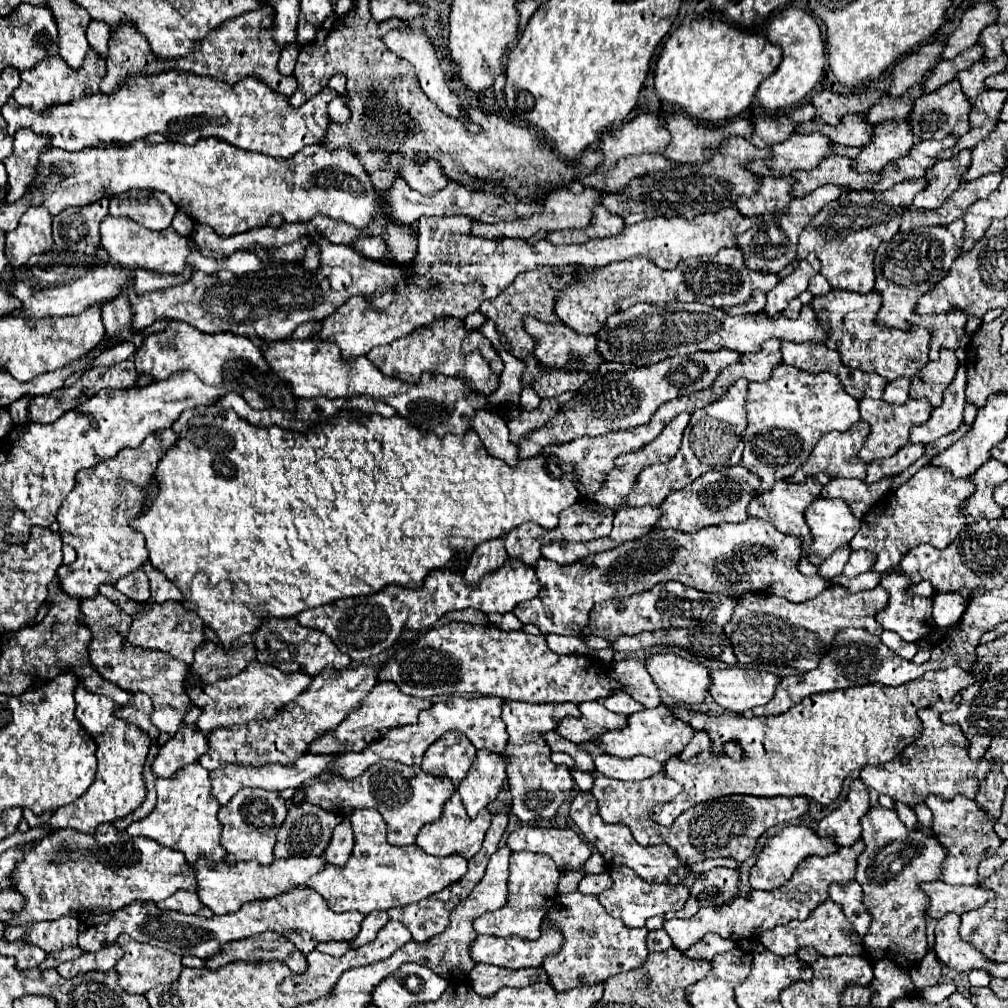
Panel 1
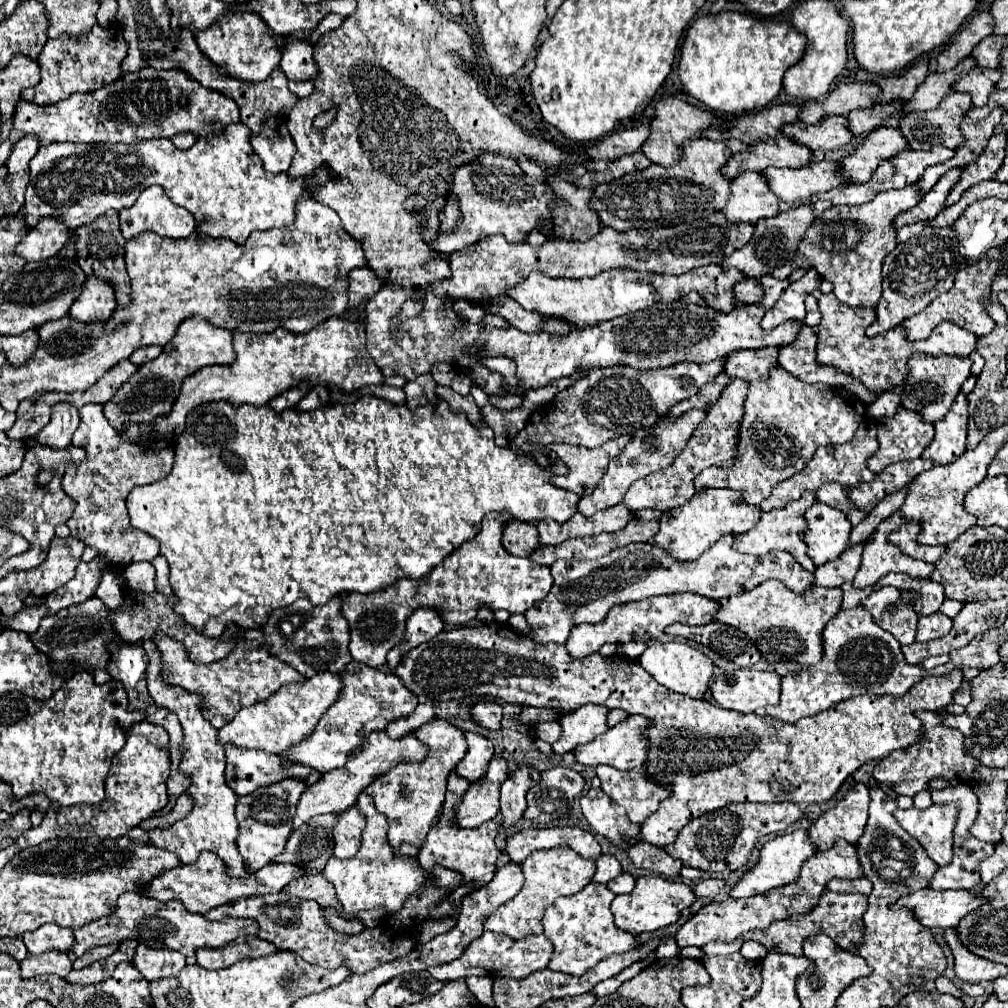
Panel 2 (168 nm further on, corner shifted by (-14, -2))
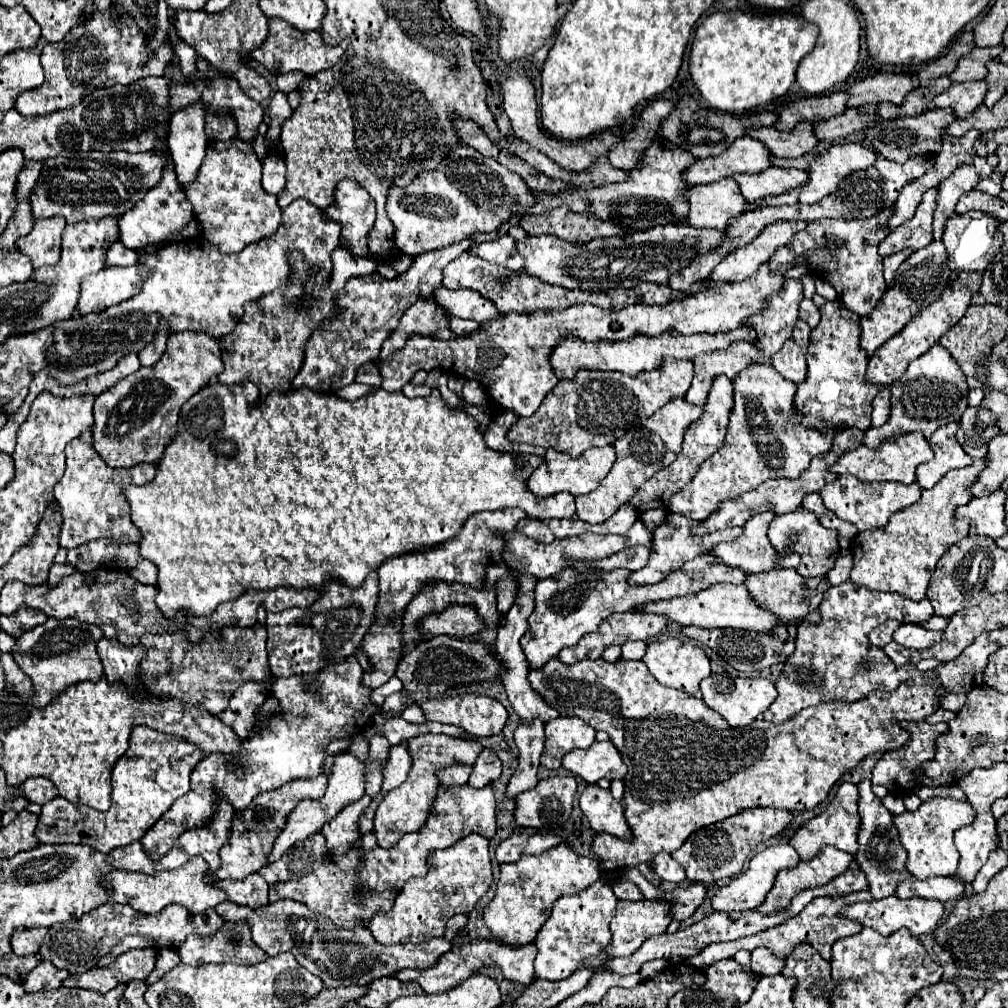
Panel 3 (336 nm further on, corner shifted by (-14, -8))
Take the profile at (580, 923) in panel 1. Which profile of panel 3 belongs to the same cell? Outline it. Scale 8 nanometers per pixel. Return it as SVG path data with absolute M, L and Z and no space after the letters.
M596 881L588 889L580 891L580 895L564 895L554 903L550 919L544 923L536 937L538 955L534 961L536 975L548 981L560 981L572 975L578 969L578 963L604 953L604 947L610 941L610 921L616 915L616 895L612 887Z

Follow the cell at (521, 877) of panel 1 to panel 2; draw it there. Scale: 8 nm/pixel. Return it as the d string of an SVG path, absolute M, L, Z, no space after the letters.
M556 847L556 849L548 849L548 851L534 851L522 863L522 871L524 871L522 891L514 899L510 899L506 905L500 905L500 909L496 909L484 921L486 931L502 933L512 939L540 935L542 933L542 917L544 917L546 907L552 905L552 901L556 901L558 897L574 895L576 891L586 887L594 873L594 861L582 859L568 847Z

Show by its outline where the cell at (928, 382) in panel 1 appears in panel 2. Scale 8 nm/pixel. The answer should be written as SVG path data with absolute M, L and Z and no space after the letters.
M914 355L914 357L910 357L908 365L910 365L910 373L906 377L906 383L902 385L904 387L902 405L906 409L920 413L924 417L924 421L934 423L940 417L944 417L948 413L948 409L952 407L962 383L970 377L972 361L970 361L970 357L958 357L958 355L940 355L940 357Z

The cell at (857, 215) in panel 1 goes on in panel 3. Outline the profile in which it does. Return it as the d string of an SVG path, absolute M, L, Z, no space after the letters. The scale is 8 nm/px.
M892 207L880 211L870 219L818 219L808 223L808 227L792 237L792 241L780 251L776 251L770 259L770 269L778 269L782 263L790 263L802 255L806 255L806 267L814 271L816 277L828 281L840 301L854 311L856 315L868 315L882 299L886 291L884 275L882 275L882 257L878 255L878 243L890 233L888 219L892 215Z

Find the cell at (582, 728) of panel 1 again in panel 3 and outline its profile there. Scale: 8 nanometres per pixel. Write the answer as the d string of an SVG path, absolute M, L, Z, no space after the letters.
M558 717L546 723L546 743L542 751L542 765L558 769L562 757L572 749L586 749L594 743L596 731L576 717Z

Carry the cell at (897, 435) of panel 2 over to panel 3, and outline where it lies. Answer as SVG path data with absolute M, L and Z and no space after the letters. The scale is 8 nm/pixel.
M910 433L902 435L898 439L892 439L892 443L884 443L880 449L868 449L868 447L856 447L852 451L846 451L846 455L840 455L836 463L830 467L832 473L842 475L842 473L852 473L858 479L864 481L898 481L904 485L914 483L916 479L916 467L924 461L932 459L932 449L928 441L924 439L922 433Z

